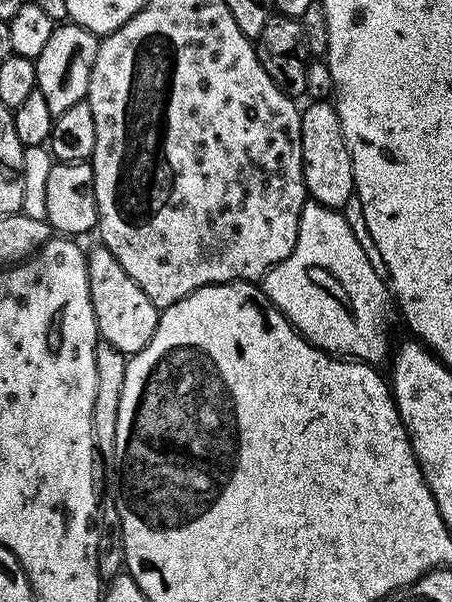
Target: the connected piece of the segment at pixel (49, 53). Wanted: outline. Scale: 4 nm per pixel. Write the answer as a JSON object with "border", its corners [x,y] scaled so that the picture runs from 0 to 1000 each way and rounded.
{"border":[[[133,40],[117,48],[111,66],[102,66],[102,80],[93,80],[88,91],[75,98],[80,148],[93,153],[93,159],[102,159],[102,173],[115,191],[146,186],[150,179],[164,179],[164,173],[192,164],[199,120],[208,113],[219,78],[221,63],[179,43]]]}

